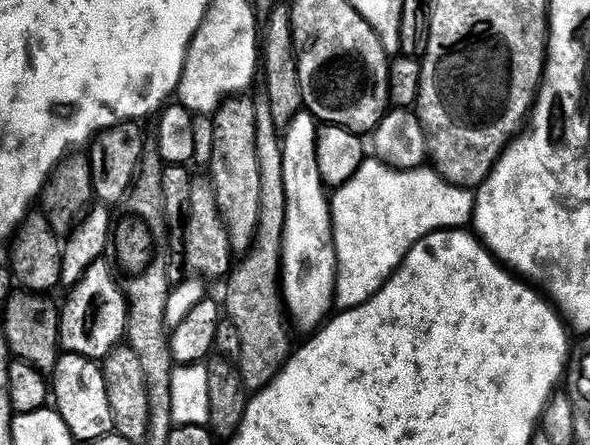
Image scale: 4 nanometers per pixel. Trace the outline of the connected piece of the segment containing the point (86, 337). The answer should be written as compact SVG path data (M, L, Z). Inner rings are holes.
M105 258L95 260L73 287L70 308L64 309L59 322L59 346L67 353L76 353L90 360L105 360L115 350L123 335L129 330L129 300L116 285L111 264Z

